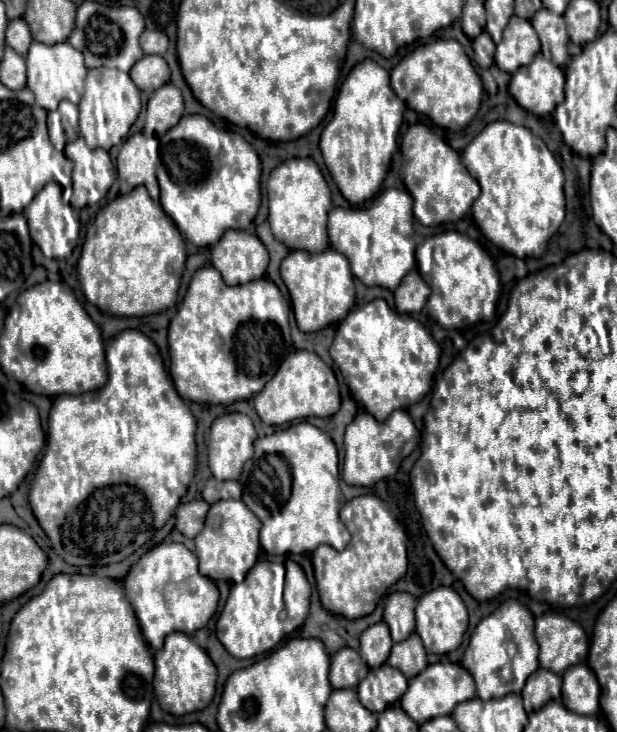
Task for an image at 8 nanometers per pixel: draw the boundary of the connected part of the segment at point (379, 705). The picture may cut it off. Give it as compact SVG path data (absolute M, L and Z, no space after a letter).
M384 664L380 668L370 670L357 686L357 695L367 709L381 713L398 702L406 688L408 688L406 676L400 670Z

